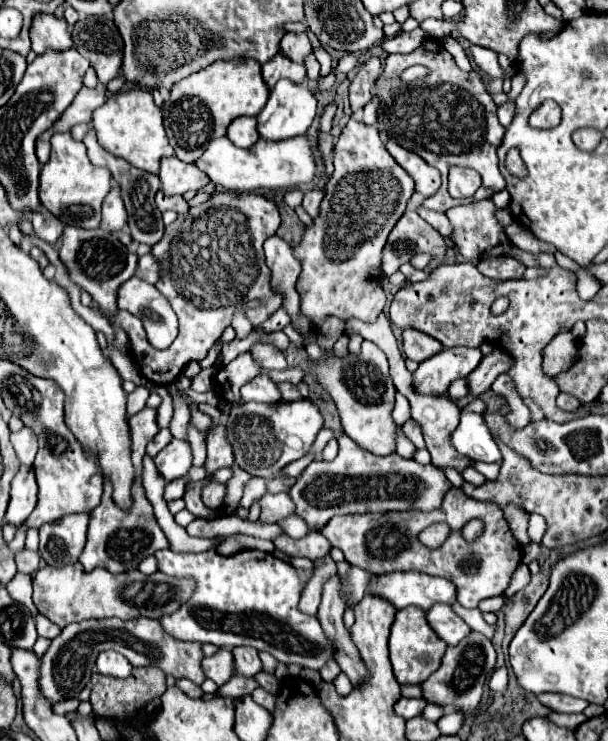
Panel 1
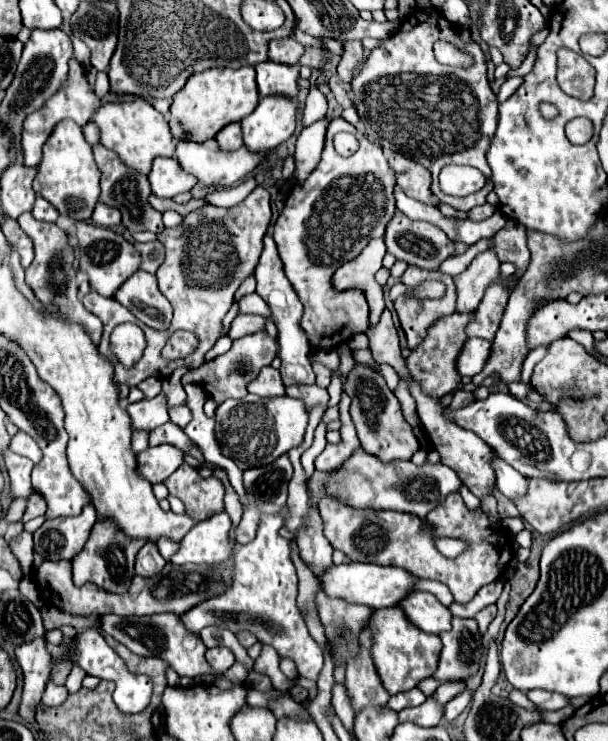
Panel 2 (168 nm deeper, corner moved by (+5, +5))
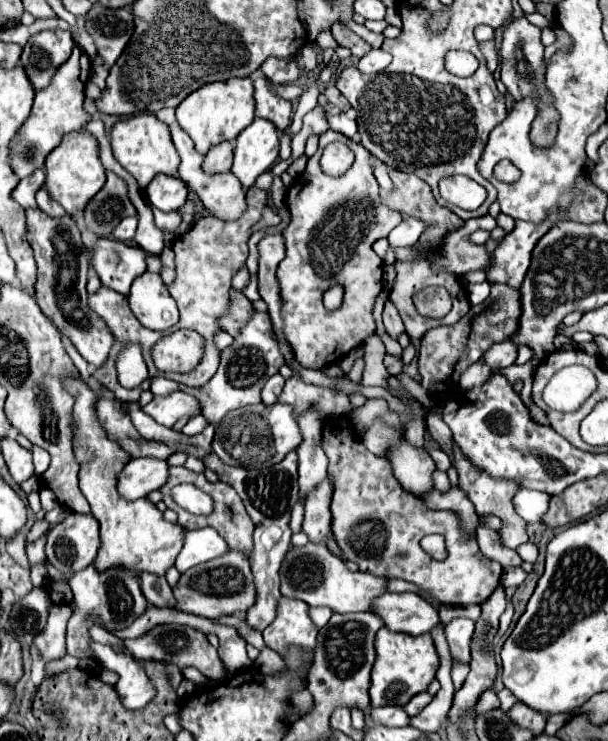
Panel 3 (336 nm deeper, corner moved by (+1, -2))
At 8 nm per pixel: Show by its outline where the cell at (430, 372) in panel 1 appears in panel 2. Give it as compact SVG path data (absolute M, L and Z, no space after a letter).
M470 338L464 348L462 354L458 356L458 372L462 376L476 376L478 372L482 372L488 356L490 356L490 340L482 340L482 338Z

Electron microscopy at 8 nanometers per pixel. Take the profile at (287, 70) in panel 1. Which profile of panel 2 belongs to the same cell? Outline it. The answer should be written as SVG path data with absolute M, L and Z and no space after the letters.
M272 60L260 62L256 66L256 84L260 98L264 96L290 96L292 100L298 96L298 68L276 64Z

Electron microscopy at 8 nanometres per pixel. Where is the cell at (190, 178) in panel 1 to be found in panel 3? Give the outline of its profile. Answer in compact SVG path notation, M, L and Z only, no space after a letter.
M160 173L146 187L146 195L148 195L150 205L162 211L176 211L186 203L188 187L178 177Z

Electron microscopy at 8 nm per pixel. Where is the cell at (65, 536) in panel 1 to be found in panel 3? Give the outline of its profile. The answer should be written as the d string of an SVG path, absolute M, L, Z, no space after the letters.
M70 513L48 533L46 559L64 575L76 573L96 559L98 539L98 521L92 515Z

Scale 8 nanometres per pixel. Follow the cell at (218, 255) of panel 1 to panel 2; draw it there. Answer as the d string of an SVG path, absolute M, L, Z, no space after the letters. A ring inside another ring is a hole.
M262 186L254 188L248 198L244 198L236 208L216 208L216 206L204 206L196 212L190 212L188 216L184 216L184 222L178 228L166 228L164 232L158 234L158 240L164 244L166 248L166 260L162 262L162 266L156 272L156 278L160 280L160 290L162 294L170 300L172 308L174 308L174 318L170 328L164 330L154 330L148 328L146 324L138 322L138 318L134 318L134 314L127 308L123 307L116 298L106 298L106 296L98 296L98 292L88 292L82 302L84 306L96 314L102 324L104 324L104 334L102 340L98 344L98 352L112 362L114 366L114 384L126 384L128 388L136 386L138 382L150 378L150 376L162 376L168 378L172 374L174 368L178 366L186 366L190 370L196 370L204 364L204 356L206 352L216 344L216 340L224 334L224 326L222 320L226 316L226 312L232 306L234 300L234 292L238 290L240 282L254 272L260 252L262 252L262 238L266 234L266 228L270 224L272 218L272 208L270 208L270 194L268 190L264 190ZM206 226L206 228L204 228ZM224 232L228 234L228 238L224 238ZM212 252L220 252L222 256L226 256L226 260L214 260ZM202 286L202 288L200 288ZM202 290L202 292L200 292ZM122 322L134 322L138 324L144 334L146 334L146 350L142 360L132 368L126 370L110 352L110 332L122 324ZM178 328L188 328L192 330L198 338L200 338L200 346L196 348L196 352L188 358L184 358L180 364L164 364L160 350L164 348L166 340L170 338L170 334Z

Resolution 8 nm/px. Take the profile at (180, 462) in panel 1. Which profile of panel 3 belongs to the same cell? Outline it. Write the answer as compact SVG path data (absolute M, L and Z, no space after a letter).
M156 457L132 459L118 477L118 491L124 499L146 497L150 491L162 489L170 477L168 461Z

